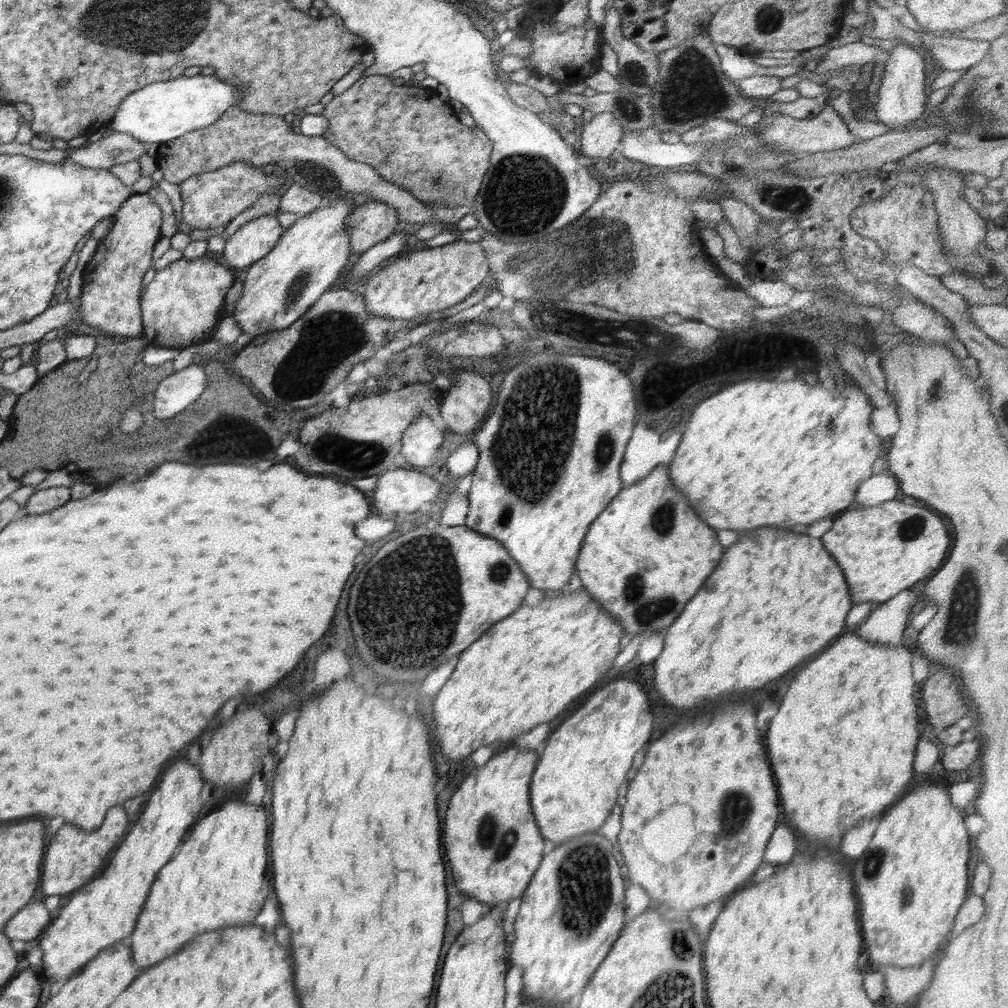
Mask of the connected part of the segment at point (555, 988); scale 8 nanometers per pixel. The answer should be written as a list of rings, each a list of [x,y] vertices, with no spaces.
[[[597,832],[584,833],[564,844],[548,847],[539,869],[532,875],[531,884],[521,896],[520,912],[514,921],[515,937],[508,945],[510,966],[522,969],[524,1000],[546,1002],[546,1005],[572,1006],[591,981],[600,962],[625,926],[624,877],[614,860],[612,845]]]

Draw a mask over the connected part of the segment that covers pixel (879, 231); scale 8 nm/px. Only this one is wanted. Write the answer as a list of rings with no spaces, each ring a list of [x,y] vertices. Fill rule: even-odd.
[[[899,183],[890,192],[854,209],[851,228],[860,236],[875,240],[891,265],[916,265],[916,268],[934,277],[954,275],[956,270],[945,261],[941,251],[937,219],[932,192],[923,187]]]

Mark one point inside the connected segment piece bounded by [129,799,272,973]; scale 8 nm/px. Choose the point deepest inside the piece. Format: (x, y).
(218, 878)

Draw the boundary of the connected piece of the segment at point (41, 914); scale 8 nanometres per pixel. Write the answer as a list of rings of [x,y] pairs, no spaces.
[[[32,902],[32,906],[24,906],[24,910],[20,910],[12,922],[8,922],[8,930],[4,930],[4,934],[8,934],[12,940],[34,940],[51,921],[52,916],[44,904]]]

